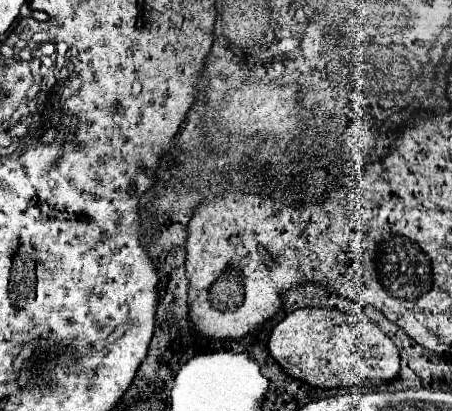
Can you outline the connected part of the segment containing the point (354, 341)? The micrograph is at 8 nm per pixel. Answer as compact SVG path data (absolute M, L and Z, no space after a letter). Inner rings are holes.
M299 308L287 314L269 336L269 352L289 376L315 388L389 384L401 366L397 346L375 322L329 308Z

